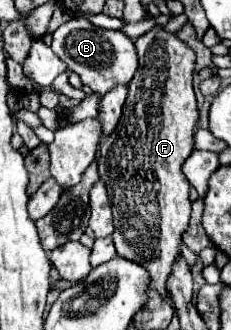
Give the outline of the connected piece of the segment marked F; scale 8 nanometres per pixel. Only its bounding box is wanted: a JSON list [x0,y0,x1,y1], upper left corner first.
[99,26,197,296]

